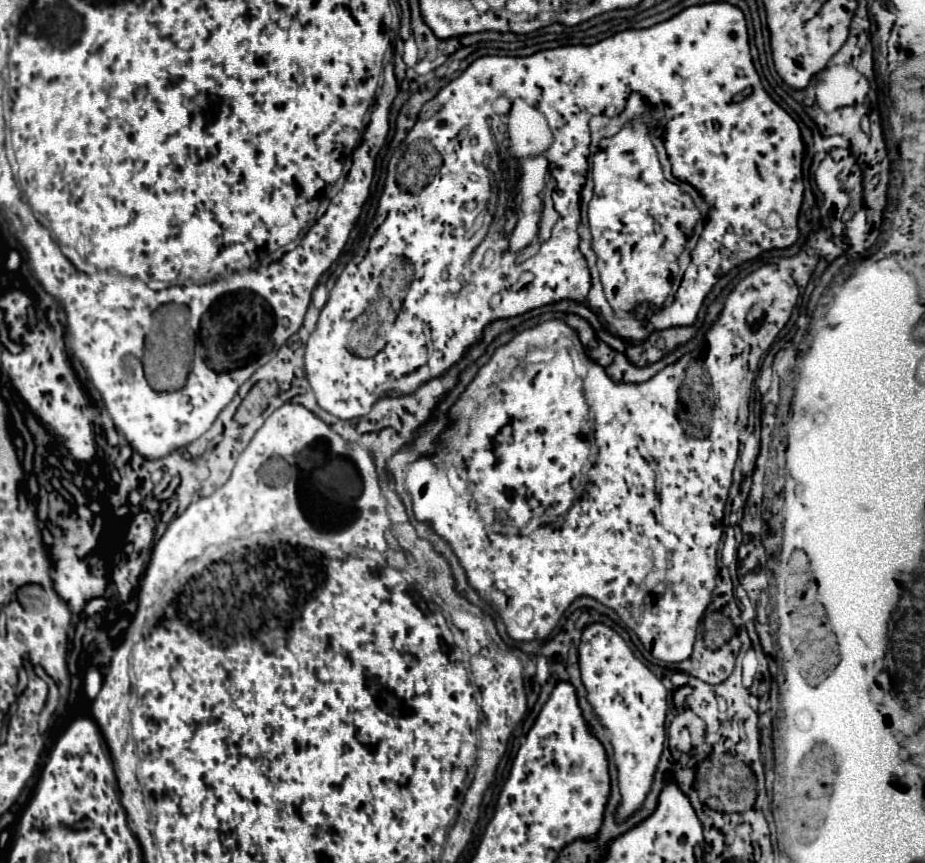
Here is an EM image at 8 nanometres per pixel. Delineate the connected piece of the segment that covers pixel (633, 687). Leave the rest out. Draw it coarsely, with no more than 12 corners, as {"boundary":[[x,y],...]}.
{"boundary":[[602,623],[582,631],[588,703],[612,735],[622,823],[664,751],[668,693]]}

